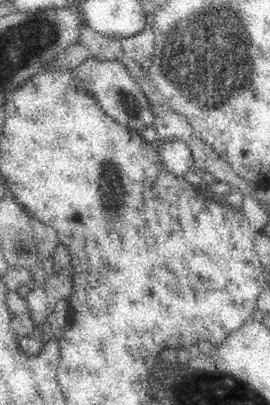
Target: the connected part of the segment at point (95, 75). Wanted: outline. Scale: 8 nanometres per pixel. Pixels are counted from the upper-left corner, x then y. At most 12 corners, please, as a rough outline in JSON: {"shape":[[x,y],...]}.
{"shape":[[88,58],[74,69],[116,122],[156,123],[140,78],[124,63]]}

